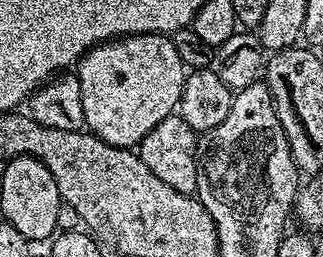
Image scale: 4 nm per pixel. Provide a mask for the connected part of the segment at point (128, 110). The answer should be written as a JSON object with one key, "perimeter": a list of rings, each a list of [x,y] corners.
{"perimeter":[[[160,32],[124,35],[98,44],[80,57],[75,68],[85,128],[116,148],[136,149],[163,118],[177,112],[187,69],[172,39]]]}

